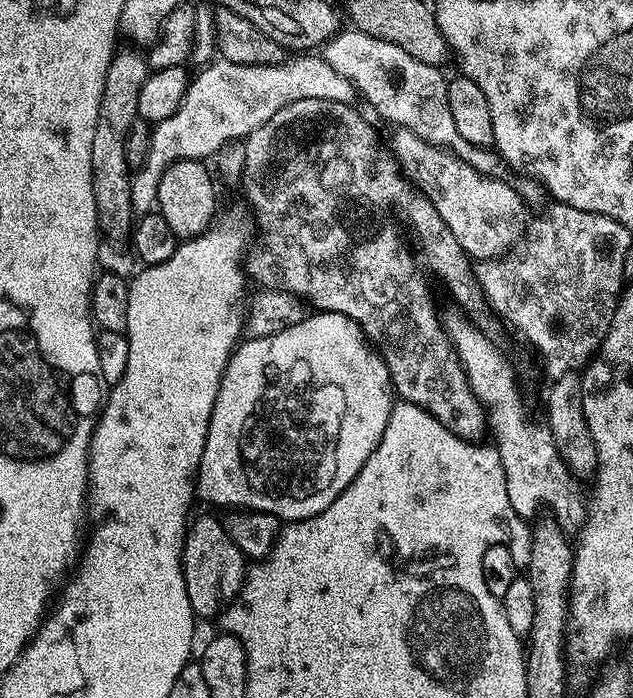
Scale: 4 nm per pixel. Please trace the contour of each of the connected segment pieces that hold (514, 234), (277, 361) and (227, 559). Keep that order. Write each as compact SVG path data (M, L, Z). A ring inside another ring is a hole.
M399 128L393 133L390 152L401 175L432 205L466 256L490 260L523 239L525 222L532 212L508 183L483 175L449 149L428 143L410 130Z
M316 310L305 315L304 320L298 322L298 326L290 326L278 334L245 339L228 360L228 367L225 368L224 377L220 380L206 446L200 459L200 469L196 471L196 491L199 499L204 499L206 503L213 504L216 508L238 508L234 510L247 510L249 513L269 512L284 522L319 516L322 509L329 508L339 498L340 493L346 490L346 486L350 486L350 482L360 473L362 466L378 446L380 435L386 430L386 422L392 413L393 403L394 389L388 367L379 352L366 339L360 325L348 316Z
M200 520L196 525L194 524L187 529L184 538L184 555L182 560L184 563L186 594L190 598L192 611L197 617L213 616L213 618L216 618L240 595L240 587L244 585L246 575L246 560L245 557L240 555L238 546L234 546L228 529L223 523L219 524L216 520Z

